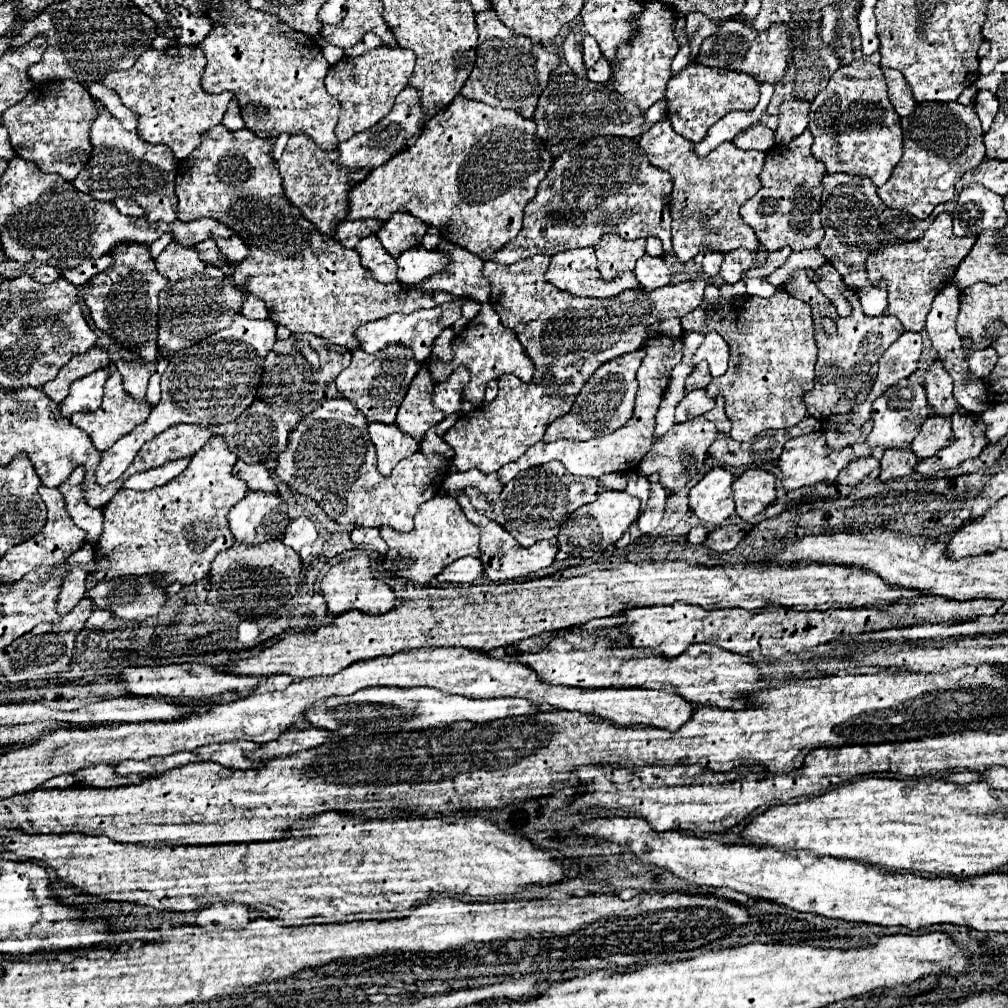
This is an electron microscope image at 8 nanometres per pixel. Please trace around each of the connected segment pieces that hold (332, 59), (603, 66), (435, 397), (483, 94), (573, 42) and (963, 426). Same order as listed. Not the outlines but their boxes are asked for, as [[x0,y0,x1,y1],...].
[[314,34,344,64],[588,56,610,84],[432,368,470,416],[460,10,560,118],[562,28,586,78],[916,414,986,476]]

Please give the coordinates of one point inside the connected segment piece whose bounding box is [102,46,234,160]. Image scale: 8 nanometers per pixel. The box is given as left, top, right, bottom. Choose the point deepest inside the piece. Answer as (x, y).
(163, 87)

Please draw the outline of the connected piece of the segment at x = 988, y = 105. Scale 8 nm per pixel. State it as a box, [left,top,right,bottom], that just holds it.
[974,90,998,132]

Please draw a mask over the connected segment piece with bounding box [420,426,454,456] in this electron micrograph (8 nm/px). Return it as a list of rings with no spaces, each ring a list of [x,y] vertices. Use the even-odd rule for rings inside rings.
[[[432,426],[432,428],[426,432],[424,440],[420,440],[420,450],[422,450],[422,452],[434,452],[434,454],[442,452],[442,456],[454,456],[452,448],[448,448],[448,444],[444,444],[444,440],[438,438],[436,426]]]

